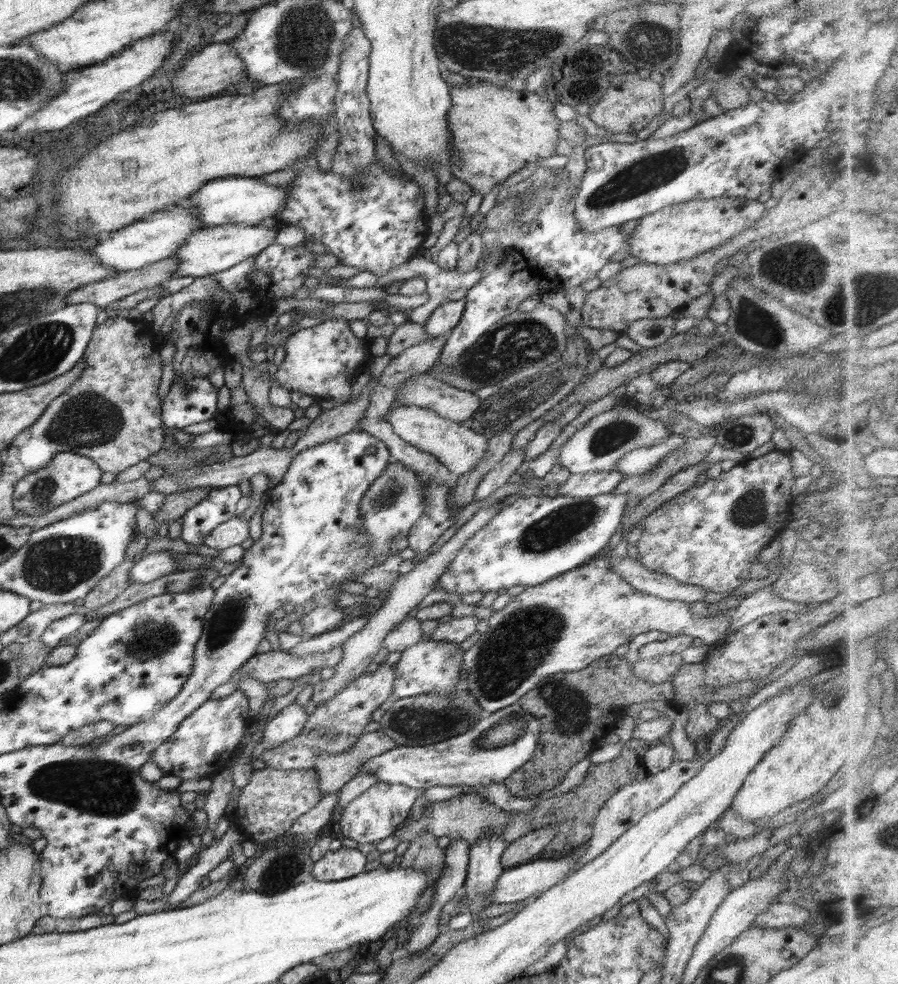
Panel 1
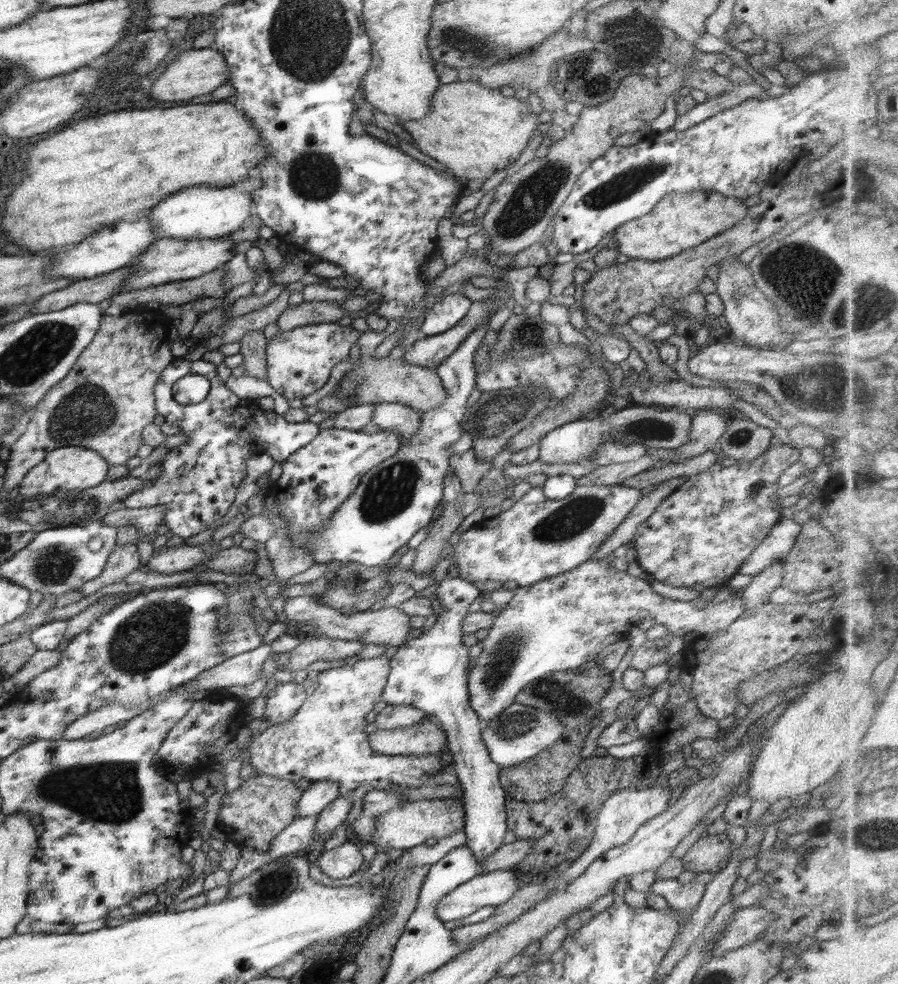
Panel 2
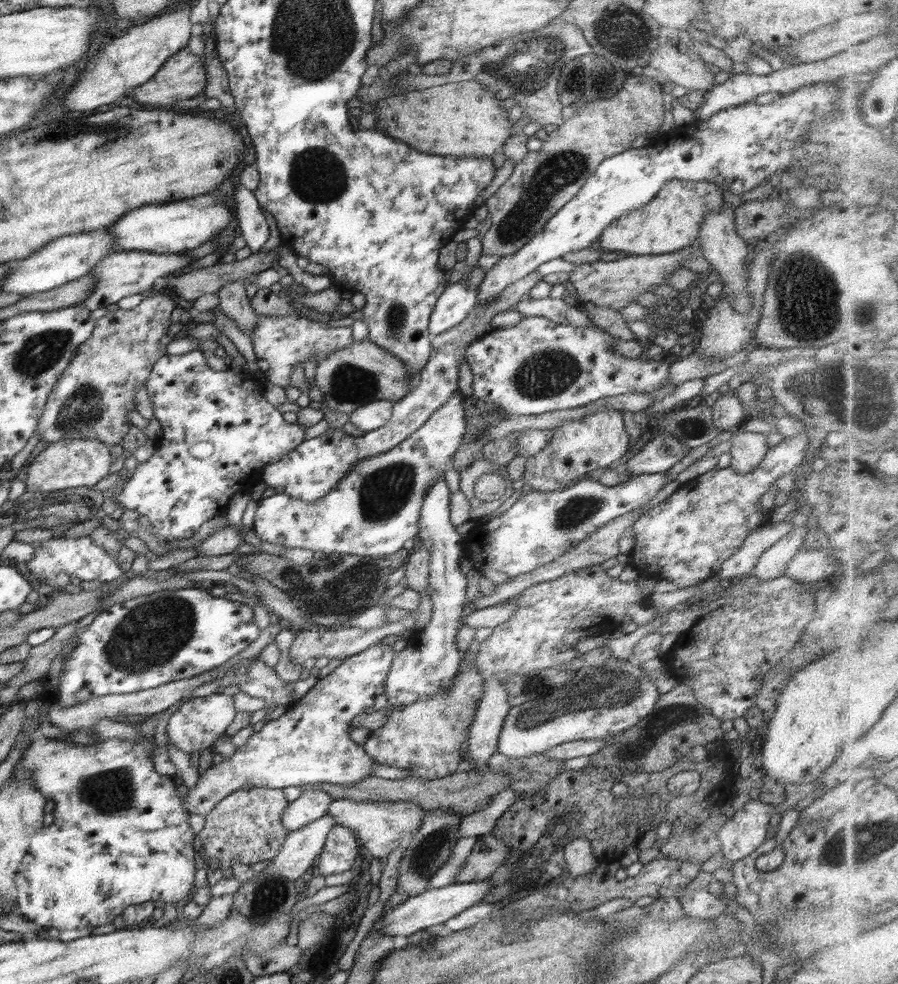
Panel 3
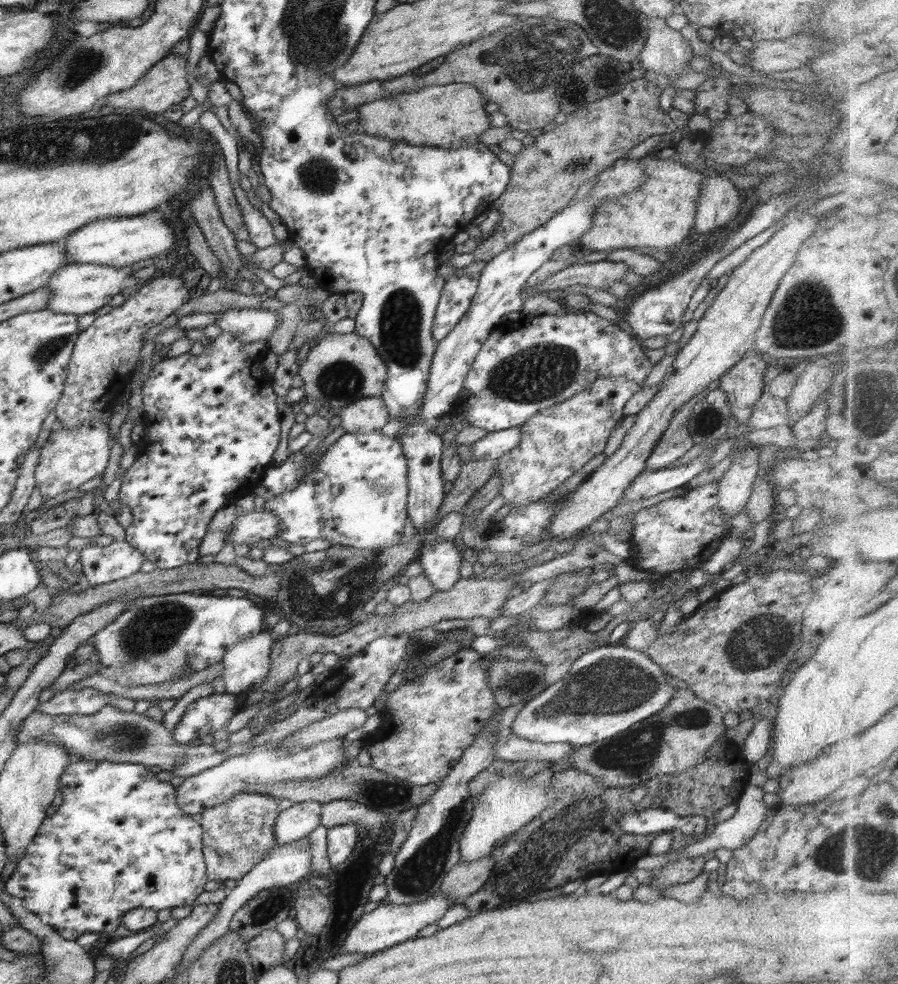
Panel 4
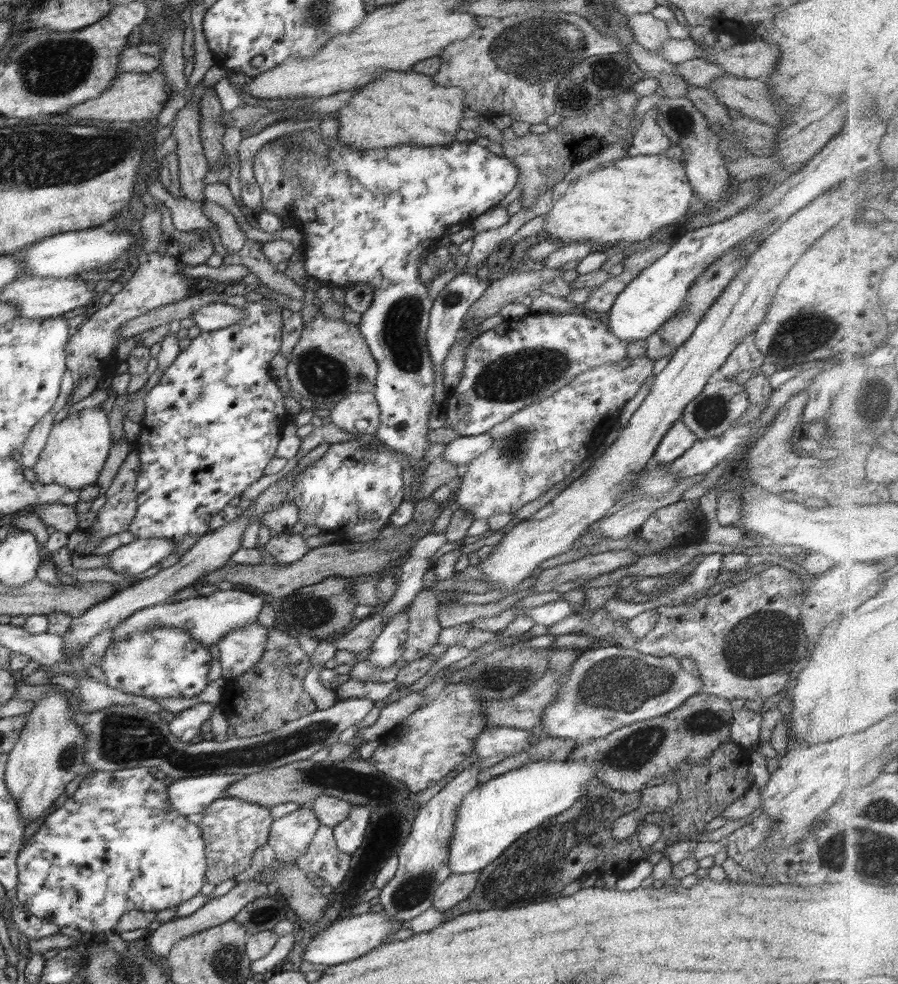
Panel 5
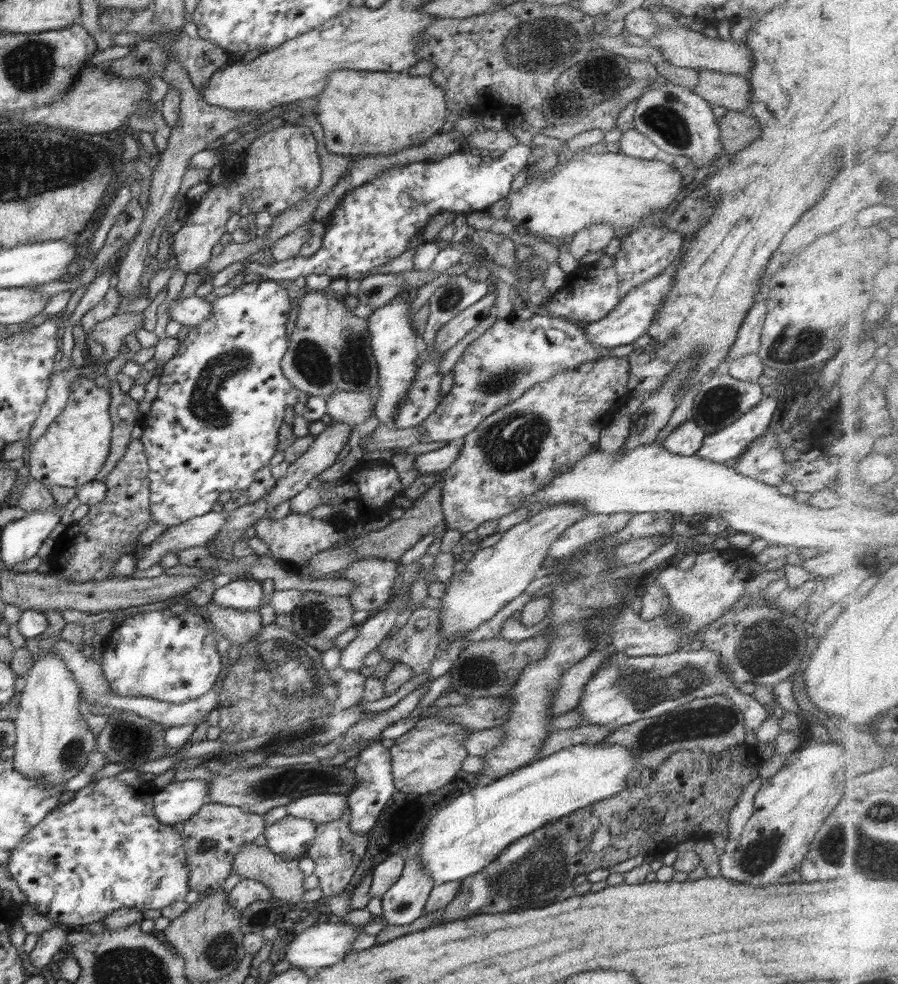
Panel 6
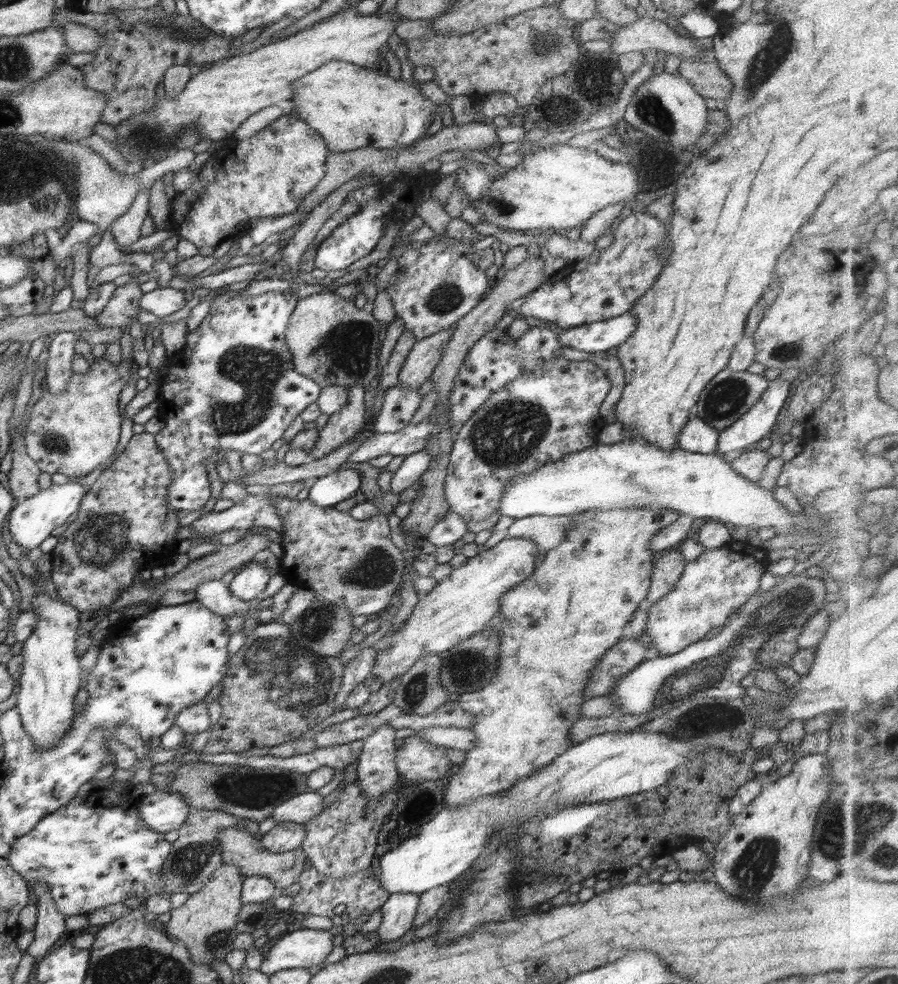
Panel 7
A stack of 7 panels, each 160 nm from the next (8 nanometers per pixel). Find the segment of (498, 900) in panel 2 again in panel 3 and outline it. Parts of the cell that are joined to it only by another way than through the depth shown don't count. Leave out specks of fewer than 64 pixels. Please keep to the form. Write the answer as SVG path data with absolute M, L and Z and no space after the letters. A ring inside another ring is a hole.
M484 879L469 883L452 883L444 888L428 888L424 893L414 897L409 896L408 900L392 908L379 923L376 921L374 929L378 929L383 935L399 937L408 937L415 932L428 930L437 924L444 924L453 916L468 910L470 906L480 904L486 895L491 894L493 887L493 880Z

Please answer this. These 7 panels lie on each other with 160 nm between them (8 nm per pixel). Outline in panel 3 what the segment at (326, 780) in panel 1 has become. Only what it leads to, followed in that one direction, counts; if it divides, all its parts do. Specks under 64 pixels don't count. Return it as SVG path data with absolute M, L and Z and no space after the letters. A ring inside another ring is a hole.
M461 663L461 669L454 677L454 683L438 693L430 700L418 701L412 704L394 706L386 724L376 731L371 731L370 736L363 744L364 750L380 764L409 770L412 776L425 779L438 779L454 774L458 771L459 764L464 756L465 743L469 735L469 726L473 719L478 700L482 700L484 679L476 666ZM306 789L300 797L289 802L286 810L281 814L282 826L286 832L301 830L308 823L314 822L318 817L329 812L331 794L320 789Z

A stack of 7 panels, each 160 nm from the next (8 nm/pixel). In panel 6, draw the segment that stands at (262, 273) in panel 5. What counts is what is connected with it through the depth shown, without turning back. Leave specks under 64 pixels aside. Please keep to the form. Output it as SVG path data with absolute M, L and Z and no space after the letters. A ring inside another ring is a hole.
M306 290L302 297L289 348L281 361L284 376L310 397L326 397L342 390L370 393L377 385L377 364L370 349L367 319L353 314L353 309L327 291Z

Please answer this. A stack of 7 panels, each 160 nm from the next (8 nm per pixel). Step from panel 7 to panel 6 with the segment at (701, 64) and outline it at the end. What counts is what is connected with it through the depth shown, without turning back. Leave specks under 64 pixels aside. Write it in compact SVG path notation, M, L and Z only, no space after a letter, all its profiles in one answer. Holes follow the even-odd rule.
M697 70L698 83L692 92L704 98L712 107L748 114L750 82L741 75L710 70Z

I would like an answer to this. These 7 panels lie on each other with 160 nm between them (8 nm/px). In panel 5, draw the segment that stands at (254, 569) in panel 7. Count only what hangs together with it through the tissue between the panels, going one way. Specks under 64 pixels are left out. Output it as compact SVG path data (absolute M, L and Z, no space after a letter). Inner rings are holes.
M236 586L228 591L218 590L211 596L188 598L188 600L180 600L180 602L164 601L140 610L125 619L114 628L113 638L114 641L124 641L138 629L154 625L168 625L170 628L186 629L193 640L197 640L202 646L209 649L209 646L220 642L223 636L257 622L264 606L265 601L262 595L252 594L250 590L237 588Z

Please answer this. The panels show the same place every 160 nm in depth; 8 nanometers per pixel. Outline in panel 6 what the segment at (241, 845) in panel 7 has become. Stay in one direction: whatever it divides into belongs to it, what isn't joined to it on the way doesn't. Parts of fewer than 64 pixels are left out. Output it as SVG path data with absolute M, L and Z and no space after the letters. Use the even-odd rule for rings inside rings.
M253 842L245 844L238 850L233 860L234 873L264 884L271 890L272 896L278 900L292 904L303 901L307 890L304 889L305 874L300 870L298 858L274 854L268 847L254 845Z

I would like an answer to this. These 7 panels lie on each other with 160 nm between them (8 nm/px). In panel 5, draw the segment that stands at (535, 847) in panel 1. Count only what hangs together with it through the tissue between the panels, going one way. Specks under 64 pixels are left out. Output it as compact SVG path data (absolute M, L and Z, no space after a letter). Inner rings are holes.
M481 871L451 875L435 890L433 906L446 911L462 902L476 888Z

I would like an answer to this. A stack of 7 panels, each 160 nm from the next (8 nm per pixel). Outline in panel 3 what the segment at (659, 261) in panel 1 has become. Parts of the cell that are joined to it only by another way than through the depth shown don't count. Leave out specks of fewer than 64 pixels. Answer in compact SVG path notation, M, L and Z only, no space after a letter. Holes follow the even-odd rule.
M674 179L666 183L646 207L622 216L603 230L597 248L620 255L659 255L689 247L699 237L700 225L706 216L720 211L724 205L717 184L702 180L686 182Z

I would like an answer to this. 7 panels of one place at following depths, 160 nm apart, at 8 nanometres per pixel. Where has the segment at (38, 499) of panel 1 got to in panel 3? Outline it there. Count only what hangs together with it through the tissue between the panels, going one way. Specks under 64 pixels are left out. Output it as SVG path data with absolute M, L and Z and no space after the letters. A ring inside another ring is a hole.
M68 439L50 443L28 467L25 481L28 492L52 492L65 488L93 487L108 476L112 464L110 448L99 440Z

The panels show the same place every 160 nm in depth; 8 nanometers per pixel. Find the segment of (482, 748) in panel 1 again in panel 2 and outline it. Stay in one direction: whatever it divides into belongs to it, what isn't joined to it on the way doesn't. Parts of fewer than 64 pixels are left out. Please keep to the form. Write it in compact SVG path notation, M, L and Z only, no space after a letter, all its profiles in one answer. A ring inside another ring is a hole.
M382 654L377 658L372 659L361 659L356 657L346 664L343 664L341 667L333 667L326 671L320 671L318 674L318 679L316 683L319 685L314 692L307 695L306 701L304 704L297 710L294 716L291 716L290 720L285 720L284 722L279 722L278 724L272 724L268 729L264 730L260 734L256 734L249 744L250 750L250 764L255 768L255 772L258 775L272 775L276 778L282 780L289 780L297 782L301 778L307 778L314 781L329 780L335 782L339 786L340 797L348 797L353 800L353 810L348 813L347 819L345 820L346 824L351 824L351 822L357 817L360 816L362 810L362 801L364 795L367 792L373 790L384 790L390 788L391 786L405 786L406 788L418 788L427 782L431 782L433 779L431 776L437 772L442 772L442 770L451 770L452 760L448 766L445 765L445 762L438 755L400 755L400 756L388 756L376 752L369 745L369 734L367 734L364 729L366 728L366 715L370 714L374 710L374 705L381 702L382 692L384 691L386 680L390 674L390 663L387 655ZM520 703L511 704L489 724L484 725L482 740L489 751L490 760L499 767L515 766L554 744L565 731L565 726L553 712L544 712Z

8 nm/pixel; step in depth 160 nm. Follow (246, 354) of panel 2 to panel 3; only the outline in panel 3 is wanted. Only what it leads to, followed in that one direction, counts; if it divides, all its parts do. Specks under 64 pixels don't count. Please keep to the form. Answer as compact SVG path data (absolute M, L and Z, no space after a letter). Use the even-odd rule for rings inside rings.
M235 280L225 284L218 292L219 310L236 323L240 330L251 336L257 325L259 315L251 307L250 298L246 295L246 281Z

